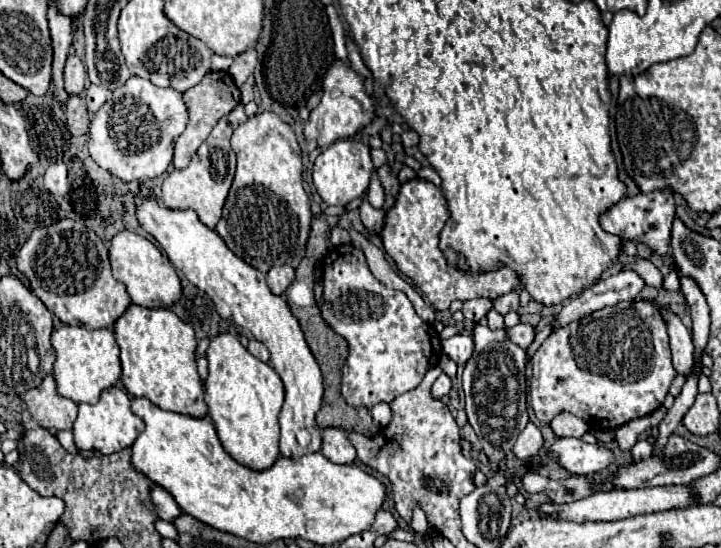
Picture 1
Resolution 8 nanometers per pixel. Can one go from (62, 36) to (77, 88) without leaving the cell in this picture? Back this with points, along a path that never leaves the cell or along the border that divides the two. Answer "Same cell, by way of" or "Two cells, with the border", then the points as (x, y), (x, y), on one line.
Two cells, with the border (68, 97), (63, 85), (63, 71), (66, 60), (72, 52)

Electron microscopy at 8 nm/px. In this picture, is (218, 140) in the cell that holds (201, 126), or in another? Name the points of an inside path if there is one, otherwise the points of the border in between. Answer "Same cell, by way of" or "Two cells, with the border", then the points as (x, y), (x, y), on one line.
Two cells, with the border (175, 169), (181, 170), (188, 167), (193, 157), (197, 154), (201, 143), (209, 137), (219, 119), (231, 113), (240, 104)

